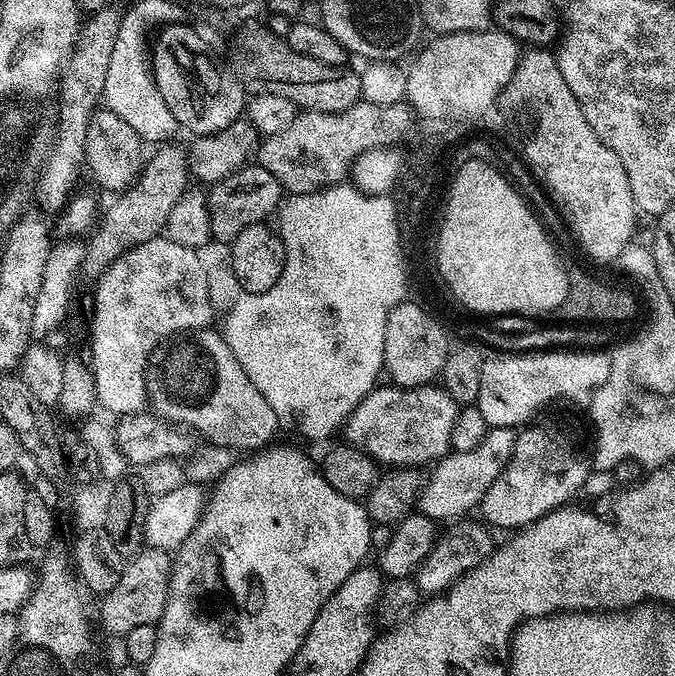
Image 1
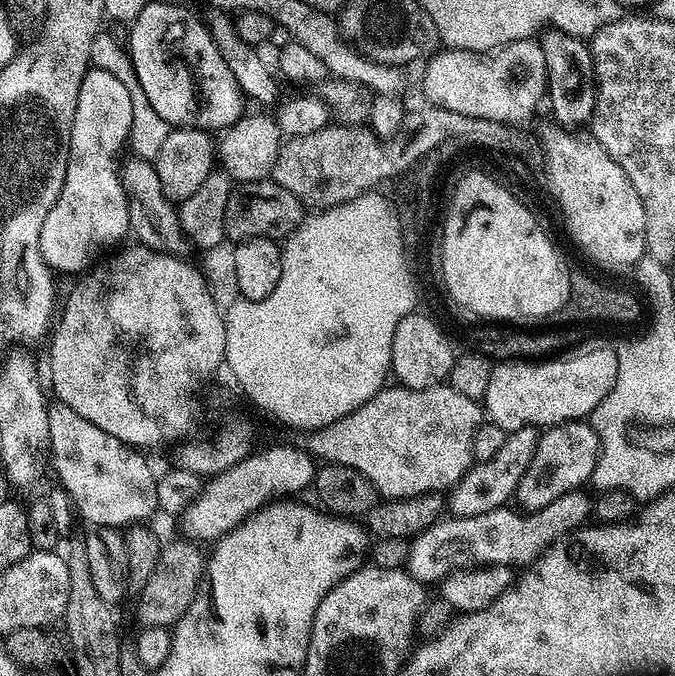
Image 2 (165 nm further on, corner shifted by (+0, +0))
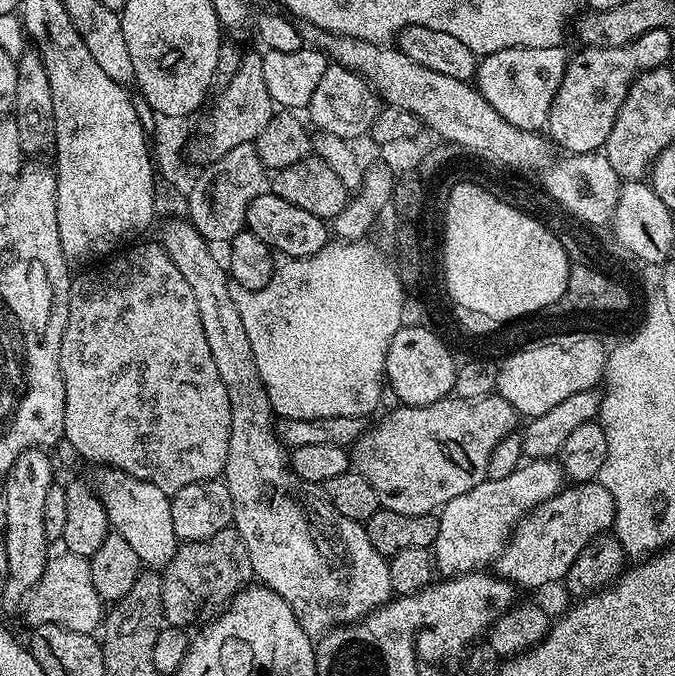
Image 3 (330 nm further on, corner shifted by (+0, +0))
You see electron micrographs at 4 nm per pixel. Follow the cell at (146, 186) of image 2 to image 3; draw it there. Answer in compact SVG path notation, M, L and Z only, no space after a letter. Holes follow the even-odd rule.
M168 218L162 224L158 243L170 262L178 266L178 274L186 278L194 294L194 302L198 302L202 331L210 345L214 366L218 366L222 386L226 386L226 398L230 398L230 450L226 450L222 479L230 490L232 524L250 554L252 575L263 587L274 590L274 594L294 610L294 618L298 618L302 630L306 630L310 637L319 638L341 624L355 624L393 599L388 560L374 550L361 521L342 518L342 514L338 514L338 510L324 499L317 485L298 478L298 474L292 472L286 449L276 437L274 409L258 374L254 350L250 350L250 338L246 338L246 326L242 326L242 318L238 318L238 310L232 301L230 276L225 265L216 261L212 253L215 251L190 222Z

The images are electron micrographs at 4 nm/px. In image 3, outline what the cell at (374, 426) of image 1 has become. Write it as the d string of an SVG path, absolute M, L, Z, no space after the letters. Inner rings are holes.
M452 394L438 402L430 402L426 406L410 406L409 404L396 406L393 412L386 413L377 424L373 423L368 427L360 435L358 442L352 445L350 464L354 471L362 474L362 478L366 478L366 482L370 482L370 486L374 486L374 494L378 494L383 507L394 510L398 514L432 514L443 508L446 502L450 502L450 498L458 498L458 494L466 494L466 490L474 490L474 486L478 486L483 480L488 479L490 454L494 454L494 446L498 446L498 442L502 442L502 438L506 438L506 434L517 431L516 420L518 421L518 414L514 410L514 406L510 406L510 402L506 402L506 398L502 398L499 394L473 400L458 398Z

